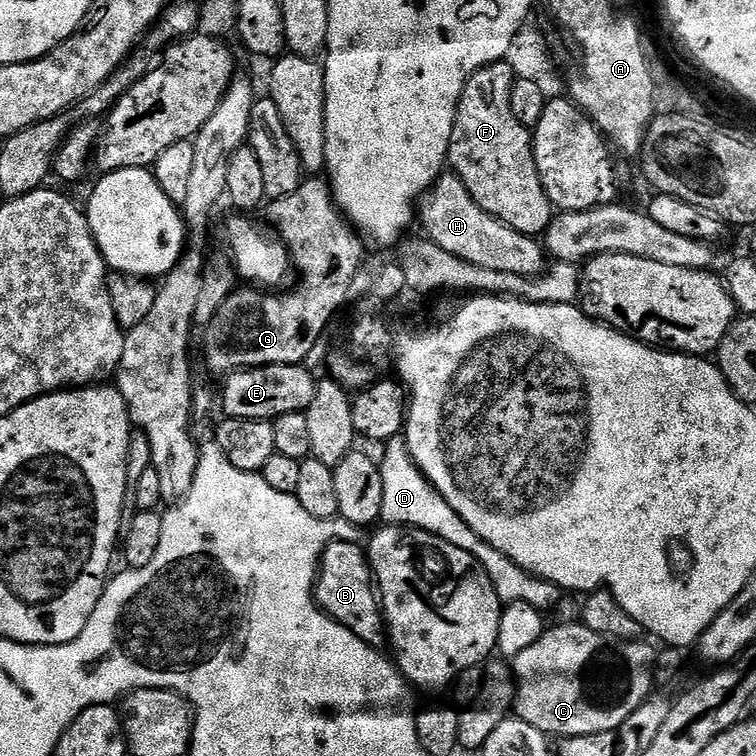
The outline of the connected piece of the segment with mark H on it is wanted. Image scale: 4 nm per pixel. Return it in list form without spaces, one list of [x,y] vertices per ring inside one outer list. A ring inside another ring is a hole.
[[[454,174],[441,175],[440,179],[428,189],[418,208],[419,223],[424,223],[423,235],[433,240],[446,254],[454,254],[454,258],[462,258],[474,266],[482,266],[482,270],[498,270],[502,274],[522,274],[523,276],[541,276],[546,271],[546,248],[539,239],[522,234],[510,226],[503,224],[498,218],[486,214],[474,198],[470,198],[470,190]]]

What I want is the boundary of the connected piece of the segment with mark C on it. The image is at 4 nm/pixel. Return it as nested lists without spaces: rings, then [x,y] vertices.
[[[579,622],[574,624],[556,624],[549,627],[542,634],[542,638],[538,638],[538,642],[534,642],[534,646],[528,647],[527,650],[522,650],[522,654],[518,654],[514,658],[514,675],[517,683],[516,703],[514,705],[515,715],[519,720],[534,726],[549,738],[589,736],[590,734],[602,734],[603,732],[616,732],[622,726],[622,722],[626,722],[626,718],[630,718],[630,714],[634,714],[634,710],[638,710],[638,706],[642,706],[642,702],[646,702],[646,698],[652,695],[654,691],[652,676],[654,677],[657,649],[655,647],[651,648],[650,645],[644,643],[643,639],[615,640],[609,636],[594,634],[594,630],[590,630]]]

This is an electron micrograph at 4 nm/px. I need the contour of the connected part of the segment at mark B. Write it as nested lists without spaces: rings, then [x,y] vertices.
[[[335,540],[320,557],[320,571],[314,585],[317,605],[346,630],[358,634],[362,642],[380,646],[386,640],[384,609],[374,587],[374,573],[367,551],[355,540]]]

